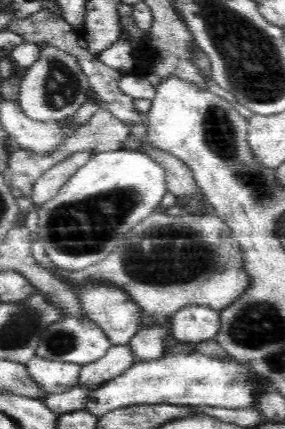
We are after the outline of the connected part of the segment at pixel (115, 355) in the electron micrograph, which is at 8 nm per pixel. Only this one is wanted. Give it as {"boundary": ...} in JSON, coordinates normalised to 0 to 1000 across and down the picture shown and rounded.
{"boundary":[[[393,802],[354,837],[288,848],[277,893],[309,904],[337,904],[361,890],[382,888],[386,881],[439,869],[439,860],[453,860],[474,844],[474,837],[463,837],[453,802]]]}

